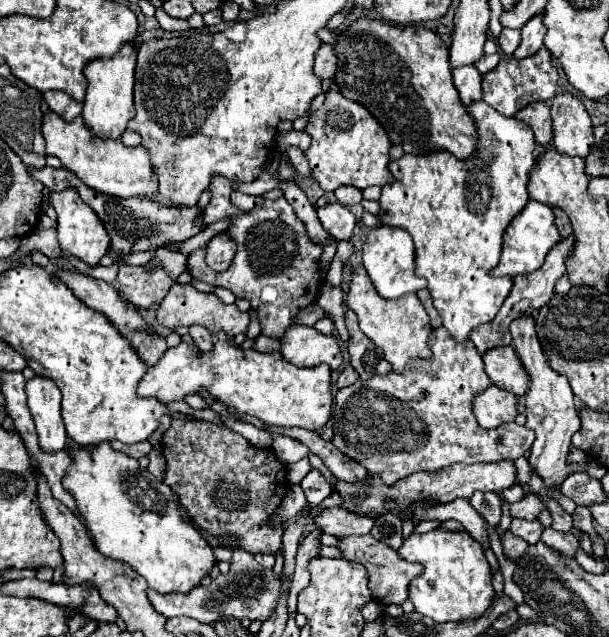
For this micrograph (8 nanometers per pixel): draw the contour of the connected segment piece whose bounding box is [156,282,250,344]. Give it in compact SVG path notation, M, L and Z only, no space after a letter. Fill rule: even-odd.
M174 282L166 298L156 306L156 320L160 326L166 326L170 330L176 330L178 326L188 328L192 324L200 324L208 328L212 336L216 336L218 332L224 332L230 344L242 344L246 340L246 328L250 322L250 314L240 312L236 304L224 304L216 294L204 294L204 292L198 292L192 284Z

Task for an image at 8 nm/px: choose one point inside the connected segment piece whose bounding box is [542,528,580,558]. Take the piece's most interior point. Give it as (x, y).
(566, 543)

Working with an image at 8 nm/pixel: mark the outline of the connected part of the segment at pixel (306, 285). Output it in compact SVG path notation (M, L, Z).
M214 176L210 182L210 190L212 190L212 200L206 206L202 218L206 224L212 224L230 216L232 226L228 228L228 234L238 244L238 252L234 256L230 270L220 274L206 266L204 262L206 250L200 248L188 256L188 270L196 280L228 288L238 298L248 300L258 314L262 334L270 338L282 338L286 328L294 324L294 316L302 308L310 306L318 296L324 276L318 268L322 246L310 242L304 222L298 220L286 198L264 200L262 206L252 208L250 212L240 212L230 204L232 188L228 178Z

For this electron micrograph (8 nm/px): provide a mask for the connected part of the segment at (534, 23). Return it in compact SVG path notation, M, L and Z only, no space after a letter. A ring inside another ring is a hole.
M538 14L530 22L526 22L520 32L522 32L522 42L516 48L516 52L512 54L518 60L528 58L528 56L536 54L542 48L542 40L546 36L546 26L542 24L542 14Z

